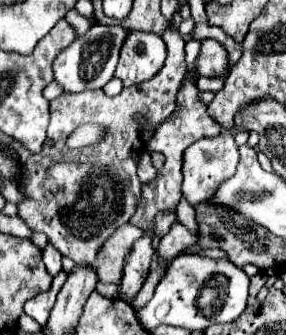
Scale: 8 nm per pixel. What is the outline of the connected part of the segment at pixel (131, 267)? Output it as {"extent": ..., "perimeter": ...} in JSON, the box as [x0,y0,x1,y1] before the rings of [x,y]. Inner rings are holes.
{"extent":[120,232,154,296],"perimeter":[[[144,232],[142,238],[138,238],[134,242],[132,254],[124,266],[124,274],[122,274],[122,282],[120,288],[126,296],[136,296],[146,280],[150,262],[152,262],[152,254],[154,254],[154,246],[152,246],[152,236],[150,232]]]}

